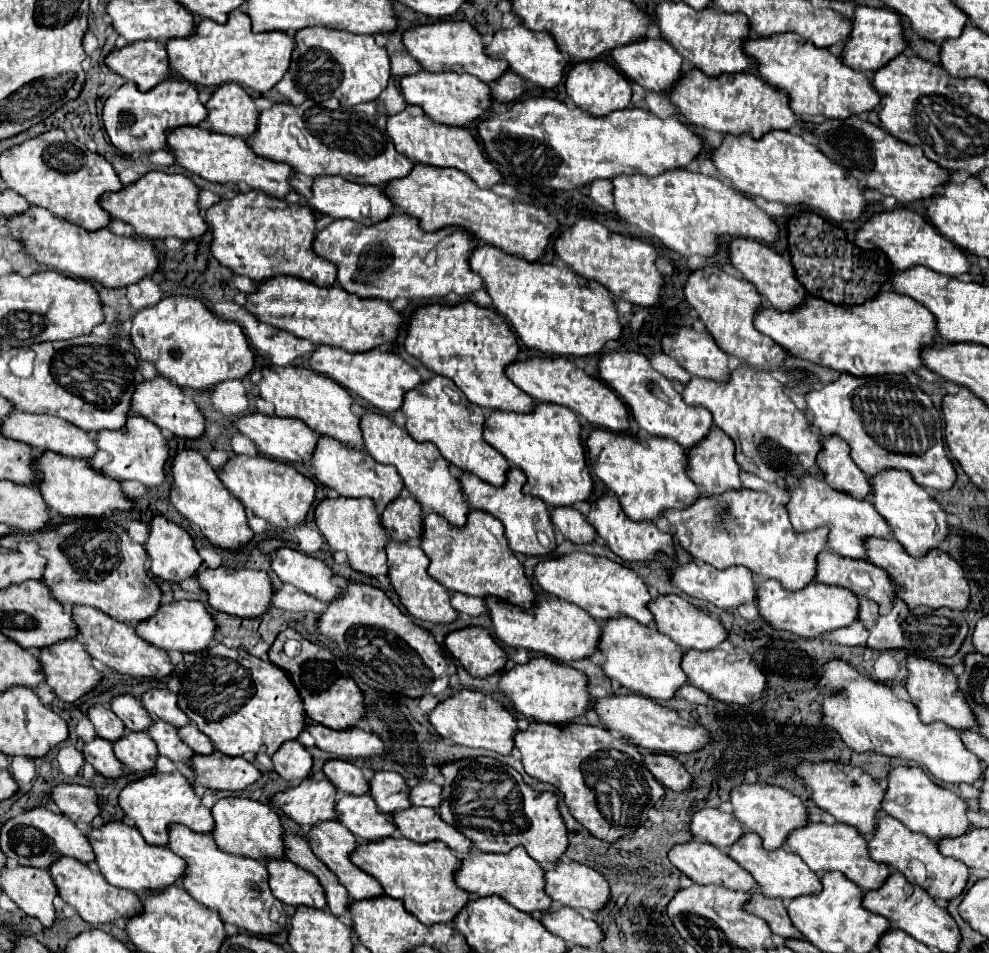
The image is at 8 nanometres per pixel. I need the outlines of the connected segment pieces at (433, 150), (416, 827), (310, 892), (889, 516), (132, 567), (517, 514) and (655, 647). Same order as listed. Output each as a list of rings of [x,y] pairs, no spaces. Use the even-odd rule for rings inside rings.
[[[407,106],[403,112],[389,116],[387,134],[391,136],[395,148],[401,154],[405,154],[409,160],[413,160],[415,164],[427,164],[427,166],[437,166],[437,168],[457,168],[469,174],[479,188],[493,188],[495,184],[503,180],[501,172],[481,152],[475,136],[469,130],[437,124],[419,106]]]
[[[407,808],[393,814],[399,834],[417,844],[427,844],[433,840],[445,842],[451,850],[467,856],[473,850],[471,840],[467,840],[455,826],[441,820],[433,808]]]
[[[269,860],[267,870],[271,892],[279,902],[295,908],[309,906],[323,910],[327,906],[323,886],[311,872],[289,860]]]
[[[901,470],[879,472],[879,476],[871,478],[871,486],[873,506],[891,526],[895,540],[899,540],[911,556],[921,556],[931,548],[939,548],[941,542],[949,536],[949,522],[945,510],[933,496],[929,496],[919,484],[915,484],[915,480],[907,476],[907,472]]]
[[[75,518],[67,524],[61,524],[57,528],[47,528],[35,534],[39,544],[39,554],[47,558],[43,582],[51,588],[53,596],[67,606],[73,604],[87,604],[93,608],[103,610],[105,614],[113,616],[119,622],[139,624],[143,620],[149,620],[155,616],[155,612],[161,608],[161,590],[159,586],[149,578],[147,568],[147,552],[141,544],[133,544],[123,526],[119,526],[111,518]]]
[[[511,468],[507,472],[507,482],[501,488],[485,484],[483,480],[479,480],[477,476],[473,476],[469,472],[461,472],[461,488],[463,488],[463,494],[465,494],[469,506],[475,510],[483,510],[503,522],[505,536],[507,536],[513,552],[519,552],[525,556],[547,556],[557,548],[549,508],[543,500],[539,500],[535,496],[525,496],[525,492],[523,492],[525,482],[527,482],[527,478],[523,476],[523,472],[519,468]],[[541,534],[545,534],[549,538],[549,544],[541,544],[541,540],[539,540]]]
[[[627,616],[607,620],[603,624],[599,650],[605,656],[603,672],[635,694],[647,696],[651,700],[671,700],[675,692],[687,684],[687,676],[681,670],[685,648],[677,646],[669,636],[657,632],[653,626],[643,626]]]

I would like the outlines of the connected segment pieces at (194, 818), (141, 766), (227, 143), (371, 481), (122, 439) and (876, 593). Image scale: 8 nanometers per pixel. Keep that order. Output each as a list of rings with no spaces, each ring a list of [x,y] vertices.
[[[181,772],[153,774],[143,780],[127,784],[119,794],[119,806],[123,808],[125,816],[135,822],[137,830],[143,834],[147,844],[167,846],[169,828],[173,824],[183,824],[199,834],[211,834],[215,830],[211,810],[201,804],[201,798],[195,794],[193,786]]]
[[[127,732],[121,740],[113,744],[115,756],[131,772],[149,772],[157,762],[157,744],[145,732]]]
[[[183,126],[183,128],[175,128],[173,132],[169,132],[167,140],[169,140],[169,150],[177,156],[179,164],[183,168],[187,168],[189,172],[199,174],[201,178],[205,178],[209,182],[219,182],[219,184],[245,182],[253,190],[267,192],[267,194],[281,198],[281,200],[289,192],[293,192],[291,178],[295,176],[295,172],[291,170],[291,166],[287,166],[283,162],[271,162],[267,158],[257,156],[247,146],[247,140],[241,138],[241,136],[217,134],[217,132],[211,132],[211,130],[197,128],[197,126]]]
[[[319,438],[319,444],[315,448],[311,466],[317,472],[319,482],[323,482],[325,486],[337,490],[341,496],[345,498],[371,498],[377,506],[379,512],[383,512],[383,508],[393,502],[395,498],[399,498],[401,490],[403,490],[403,480],[397,474],[397,470],[393,466],[383,466],[379,462],[375,462],[365,450],[351,450],[341,442],[335,442],[333,438]]]
[[[129,416],[125,428],[101,430],[95,442],[101,450],[113,456],[113,460],[103,468],[103,474],[117,480],[139,480],[147,486],[159,486],[165,482],[165,474],[167,474],[165,464],[169,460],[169,446],[167,446],[167,438],[153,422],[141,416]]]
[[[825,550],[817,564],[817,582],[851,588],[859,598],[869,598],[879,604],[881,612],[891,610],[897,588],[887,572],[867,560],[843,558],[833,550]]]

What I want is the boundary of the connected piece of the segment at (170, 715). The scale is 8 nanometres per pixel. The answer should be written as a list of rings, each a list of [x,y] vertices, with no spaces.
[[[155,688],[145,692],[141,702],[153,718],[159,718],[175,728],[183,728],[183,724],[189,724],[185,712],[181,712],[181,708],[177,706],[177,696],[167,688]]]

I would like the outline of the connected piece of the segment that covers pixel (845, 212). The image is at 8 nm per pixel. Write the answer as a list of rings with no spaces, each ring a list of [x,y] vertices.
[[[773,130],[763,136],[763,140],[753,140],[751,136],[725,136],[723,144],[713,152],[713,164],[717,166],[719,174],[731,180],[733,188],[739,190],[745,196],[761,196],[769,202],[781,202],[781,204],[805,204],[809,208],[821,210],[835,222],[855,222],[859,216],[867,210],[867,200],[863,196],[863,188],[859,182],[847,174],[847,170],[823,156],[817,146],[803,140],[799,134]]]

